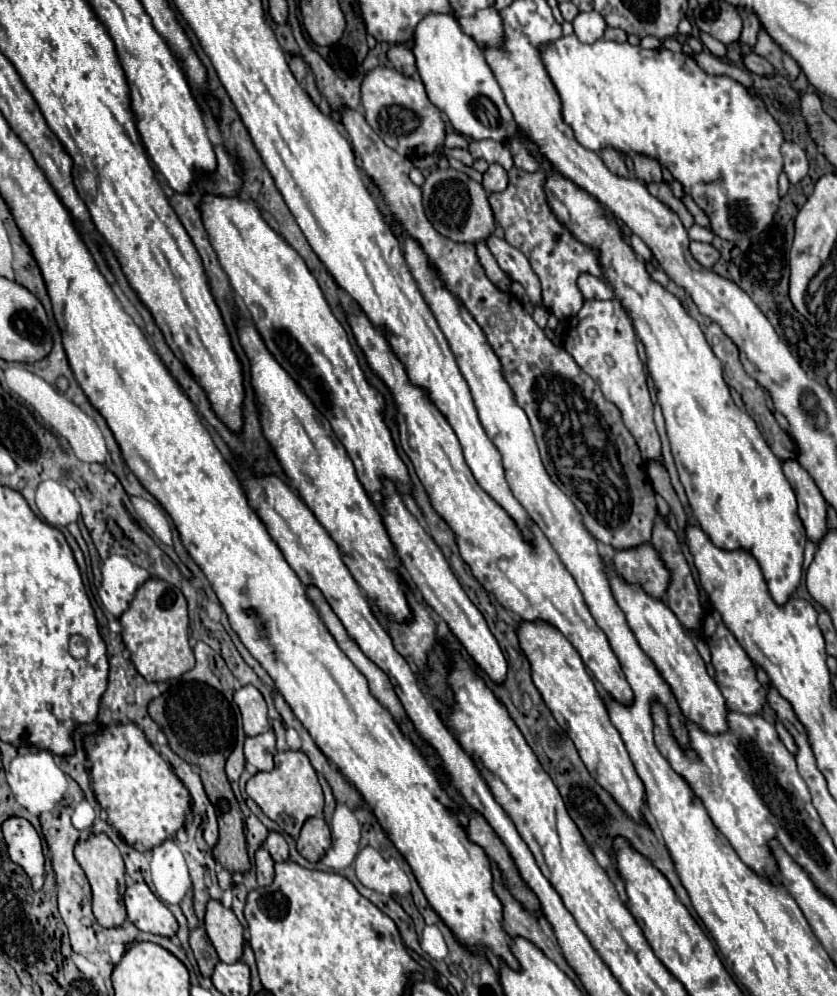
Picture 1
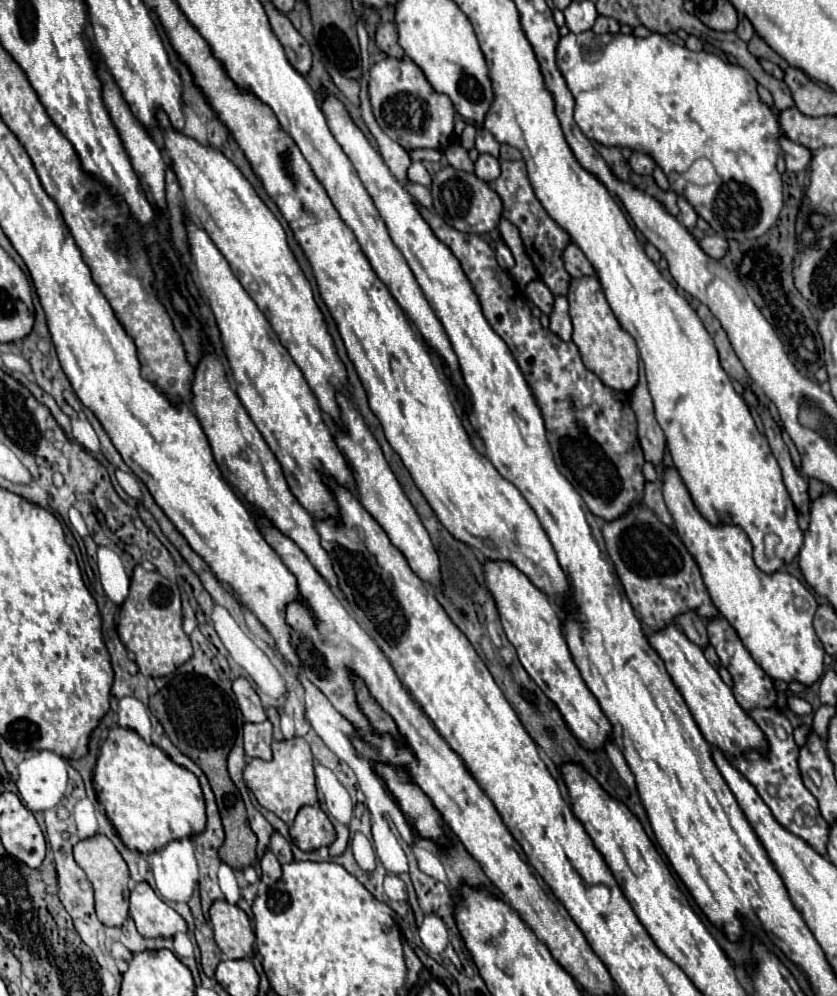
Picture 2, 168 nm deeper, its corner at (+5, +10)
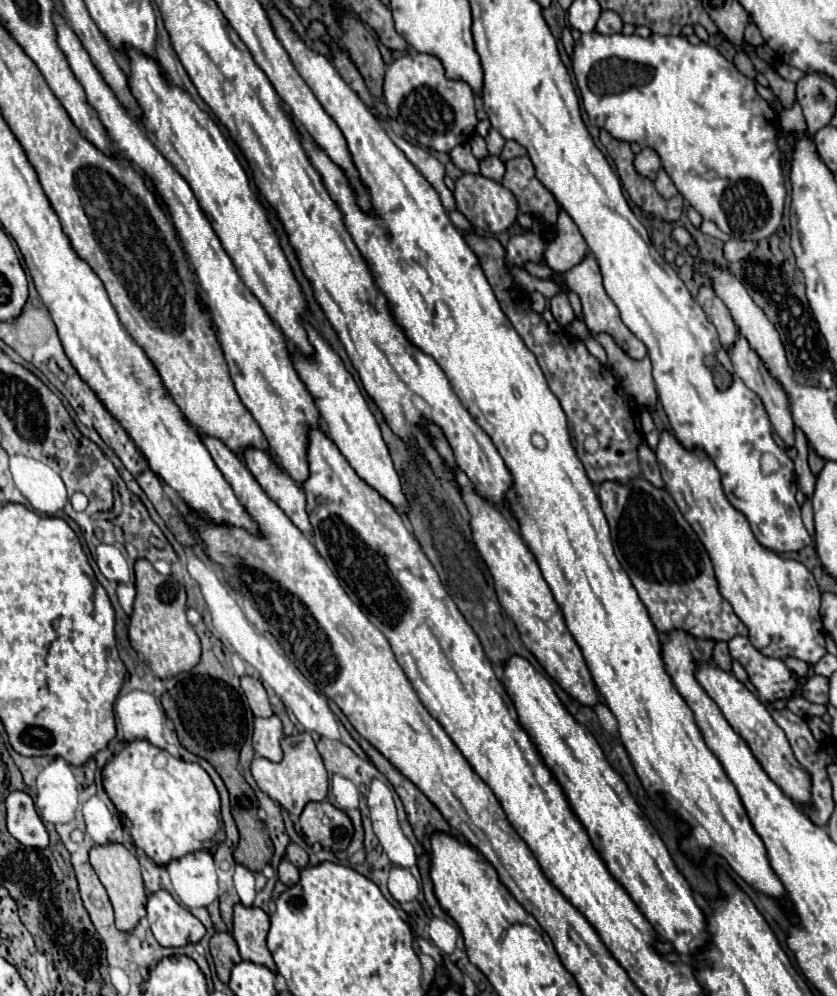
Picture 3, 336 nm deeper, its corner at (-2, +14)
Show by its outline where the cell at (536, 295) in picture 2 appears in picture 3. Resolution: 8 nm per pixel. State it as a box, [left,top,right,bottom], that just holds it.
[550,293,576,329]

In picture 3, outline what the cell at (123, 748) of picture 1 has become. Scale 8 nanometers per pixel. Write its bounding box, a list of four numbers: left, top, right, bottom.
[102,741,224,865]

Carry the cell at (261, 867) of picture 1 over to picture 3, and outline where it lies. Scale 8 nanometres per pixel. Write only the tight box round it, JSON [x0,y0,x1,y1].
[278,861,300,887]

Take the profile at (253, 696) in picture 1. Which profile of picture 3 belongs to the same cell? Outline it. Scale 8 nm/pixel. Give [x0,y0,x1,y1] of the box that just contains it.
[240,677,272,717]

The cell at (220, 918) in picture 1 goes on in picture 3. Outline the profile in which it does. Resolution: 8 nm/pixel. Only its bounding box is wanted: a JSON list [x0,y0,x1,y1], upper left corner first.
[234,907,276,971]

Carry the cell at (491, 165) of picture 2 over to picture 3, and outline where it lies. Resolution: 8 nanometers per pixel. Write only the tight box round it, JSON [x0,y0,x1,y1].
[480,155,504,181]

